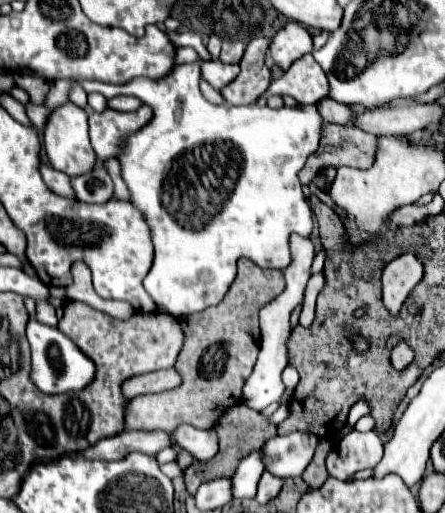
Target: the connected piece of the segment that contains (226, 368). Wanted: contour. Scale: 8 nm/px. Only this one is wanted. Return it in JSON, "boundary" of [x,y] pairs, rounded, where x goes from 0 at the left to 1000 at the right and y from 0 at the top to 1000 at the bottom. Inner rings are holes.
{"boundary":[[[539,503],[535,538],[503,585],[490,596],[463,600],[454,612],[427,612],[427,620],[404,624],[413,674],[396,698],[396,721],[378,717],[279,741],[274,768],[292,780],[279,803],[279,838],[369,838],[373,846],[391,846],[396,830],[409,827],[472,838],[508,795],[539,784],[544,752],[562,733],[584,682],[582,604],[634,565],[638,550],[629,526],[591,524]]]}

